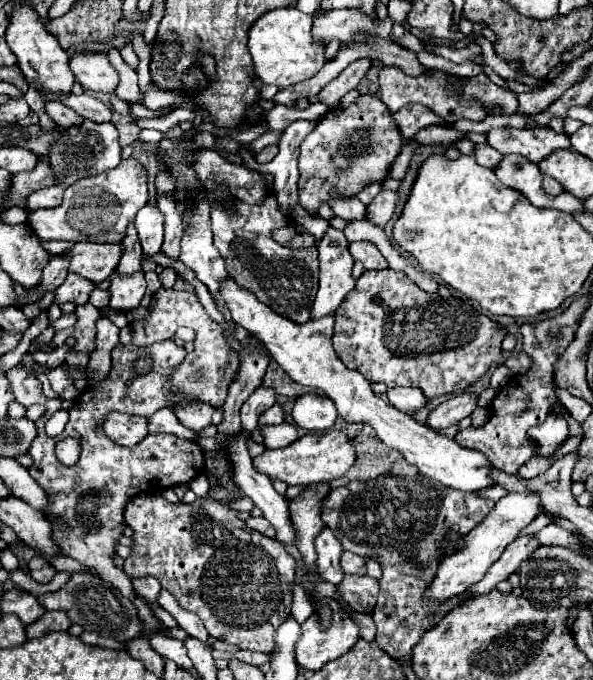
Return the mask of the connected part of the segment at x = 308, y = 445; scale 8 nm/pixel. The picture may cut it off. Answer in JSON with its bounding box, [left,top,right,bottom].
[254,430,356,486]

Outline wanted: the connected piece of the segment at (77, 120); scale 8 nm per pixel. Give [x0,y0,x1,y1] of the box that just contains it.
[46,100,84,128]

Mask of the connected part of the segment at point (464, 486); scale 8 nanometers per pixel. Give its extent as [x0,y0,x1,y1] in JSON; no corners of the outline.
[222,280,494,492]

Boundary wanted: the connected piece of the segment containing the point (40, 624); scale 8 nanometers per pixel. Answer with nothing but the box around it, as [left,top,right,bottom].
[26,612,70,638]

